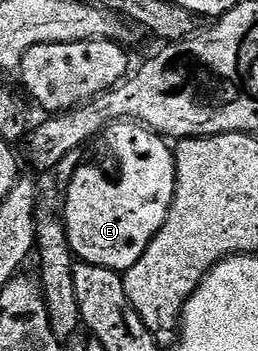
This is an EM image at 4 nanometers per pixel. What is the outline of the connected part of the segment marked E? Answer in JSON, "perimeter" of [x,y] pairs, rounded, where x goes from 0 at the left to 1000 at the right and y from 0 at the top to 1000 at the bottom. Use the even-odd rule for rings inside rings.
{"perimeter":[[[438,350],[403,379],[407,396],[430,447],[457,462],[457,513],[422,510],[380,476],[322,470],[279,507],[271,530],[252,536],[248,632],[291,729],[314,746],[484,778],[512,766],[512,755],[527,755],[527,744],[543,744],[543,732],[558,732],[574,698],[605,675],[605,664],[620,664],[674,570],[690,493],[663,410],[609,373],[585,373],[547,350]]]}

